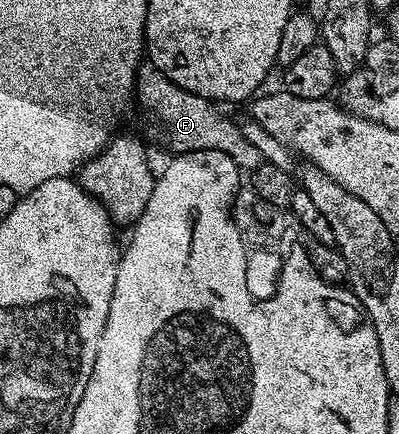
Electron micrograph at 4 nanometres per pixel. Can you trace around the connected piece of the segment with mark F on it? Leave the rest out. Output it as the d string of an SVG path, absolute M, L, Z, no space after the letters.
M143 61L137 69L134 90L137 103L140 103L154 118L154 139L167 147L171 151L170 154L190 153L197 150L221 150L231 157L238 169L247 173L262 164L261 154L241 135L240 126L222 117L214 102L179 88L148 61Z

